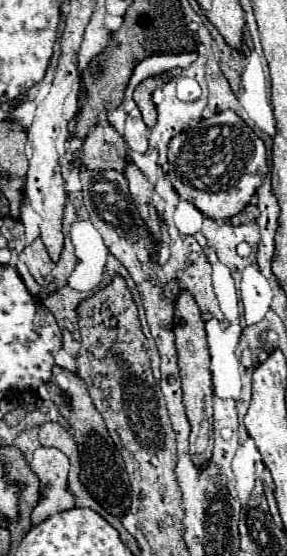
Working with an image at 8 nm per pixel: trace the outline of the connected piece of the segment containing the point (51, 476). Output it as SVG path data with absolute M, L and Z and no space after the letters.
M40 447L34 453L30 469L40 479L40 499L32 509L32 523L42 523L50 515L68 511L74 507L74 497L66 487L68 475L68 457L58 449Z

